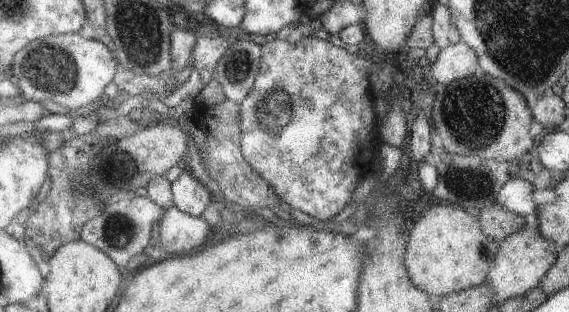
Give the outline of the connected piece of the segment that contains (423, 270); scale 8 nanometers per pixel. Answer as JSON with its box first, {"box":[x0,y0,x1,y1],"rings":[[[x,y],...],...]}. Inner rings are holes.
{"box":[403,203,525,296],"rings":[[[496,203],[475,213],[459,206],[432,206],[422,218],[411,224],[407,245],[403,254],[404,266],[414,286],[428,294],[444,296],[485,282],[489,268],[493,265],[497,246],[507,236],[524,228],[525,217],[514,214]]]}

